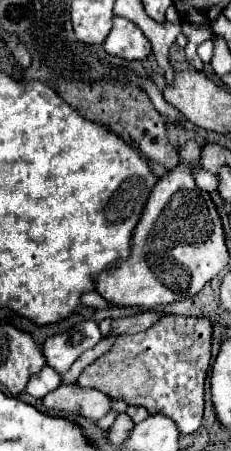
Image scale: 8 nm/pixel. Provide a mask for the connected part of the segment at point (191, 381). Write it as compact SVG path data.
M165 315L143 333L115 339L107 353L81 371L77 385L99 389L111 399L123 399L127 405L145 407L151 415L163 413L175 421L181 435L193 433L203 419L205 377L211 365L211 331L213 325L205 317Z

